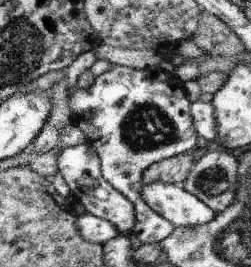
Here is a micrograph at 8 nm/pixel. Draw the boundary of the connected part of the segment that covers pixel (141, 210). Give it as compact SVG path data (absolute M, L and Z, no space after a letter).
M111 64L110 69L96 76L87 90L77 87L73 92L66 86L65 94L68 98L67 108L70 112L72 124L79 127L99 158L100 172L103 178L118 190L131 204L135 212L135 224L131 229L133 236L141 244L161 242L173 232L174 226L159 216L150 206L147 206L140 194L143 170L166 158L187 152L197 142L197 134L193 128L190 102L183 89L183 81L175 76L174 72L166 72L159 68L137 68L126 65Z

